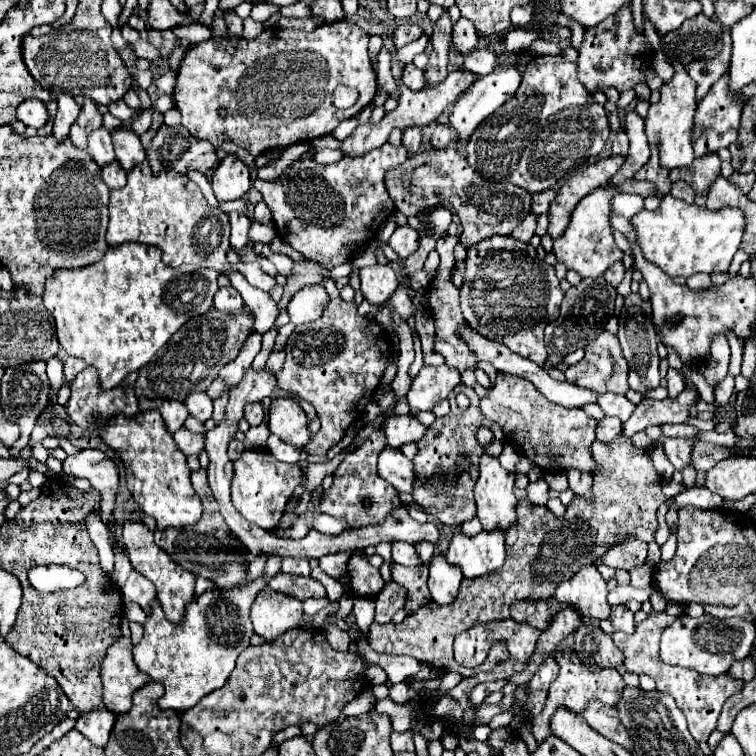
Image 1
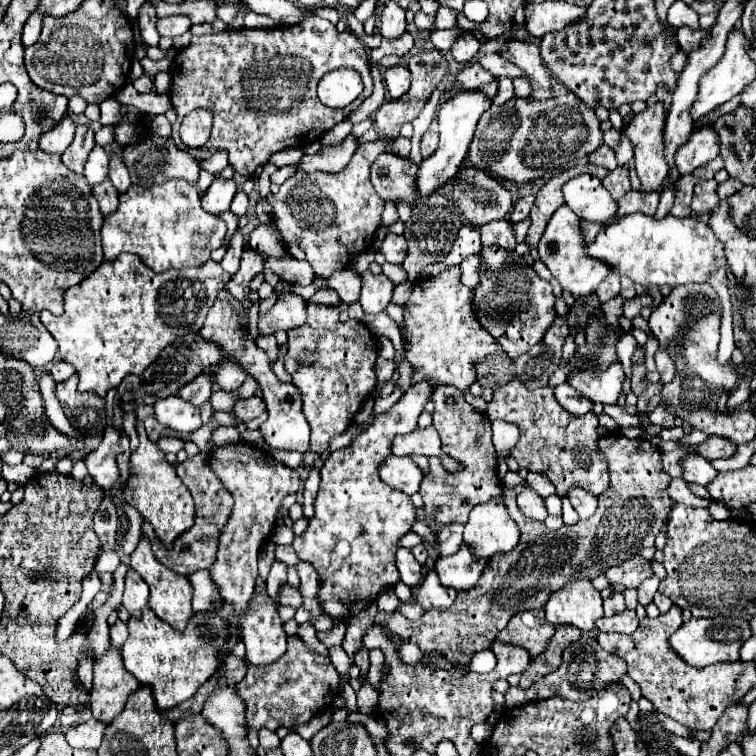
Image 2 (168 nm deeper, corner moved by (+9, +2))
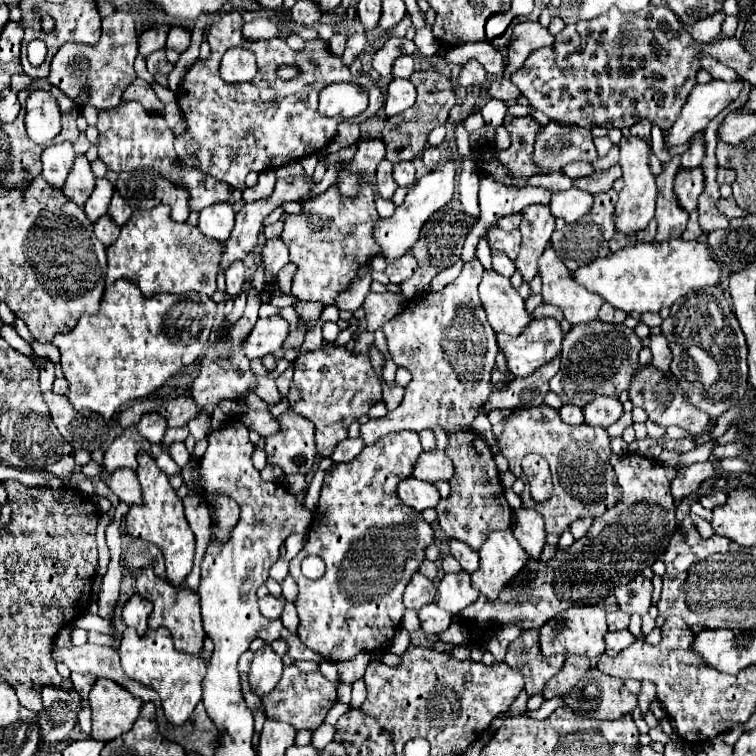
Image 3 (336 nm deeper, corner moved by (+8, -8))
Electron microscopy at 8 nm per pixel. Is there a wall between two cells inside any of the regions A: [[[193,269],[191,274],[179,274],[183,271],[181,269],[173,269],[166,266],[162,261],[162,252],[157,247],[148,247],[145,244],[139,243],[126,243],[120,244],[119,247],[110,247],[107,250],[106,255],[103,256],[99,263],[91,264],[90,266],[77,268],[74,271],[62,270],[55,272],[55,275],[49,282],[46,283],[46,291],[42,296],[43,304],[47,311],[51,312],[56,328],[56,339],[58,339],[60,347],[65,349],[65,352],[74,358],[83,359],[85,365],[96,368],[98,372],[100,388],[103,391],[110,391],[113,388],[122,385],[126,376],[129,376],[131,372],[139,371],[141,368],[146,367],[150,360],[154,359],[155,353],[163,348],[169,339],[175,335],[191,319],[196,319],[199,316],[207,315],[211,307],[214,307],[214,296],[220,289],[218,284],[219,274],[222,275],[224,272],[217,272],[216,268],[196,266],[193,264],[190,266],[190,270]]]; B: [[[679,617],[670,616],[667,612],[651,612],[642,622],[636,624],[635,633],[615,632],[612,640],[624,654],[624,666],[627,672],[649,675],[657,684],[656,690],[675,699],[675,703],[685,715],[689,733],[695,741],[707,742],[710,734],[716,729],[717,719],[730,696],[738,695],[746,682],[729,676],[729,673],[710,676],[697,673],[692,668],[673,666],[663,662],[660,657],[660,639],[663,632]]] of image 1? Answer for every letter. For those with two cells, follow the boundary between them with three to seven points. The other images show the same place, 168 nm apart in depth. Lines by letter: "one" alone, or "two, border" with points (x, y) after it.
A: one
B: one

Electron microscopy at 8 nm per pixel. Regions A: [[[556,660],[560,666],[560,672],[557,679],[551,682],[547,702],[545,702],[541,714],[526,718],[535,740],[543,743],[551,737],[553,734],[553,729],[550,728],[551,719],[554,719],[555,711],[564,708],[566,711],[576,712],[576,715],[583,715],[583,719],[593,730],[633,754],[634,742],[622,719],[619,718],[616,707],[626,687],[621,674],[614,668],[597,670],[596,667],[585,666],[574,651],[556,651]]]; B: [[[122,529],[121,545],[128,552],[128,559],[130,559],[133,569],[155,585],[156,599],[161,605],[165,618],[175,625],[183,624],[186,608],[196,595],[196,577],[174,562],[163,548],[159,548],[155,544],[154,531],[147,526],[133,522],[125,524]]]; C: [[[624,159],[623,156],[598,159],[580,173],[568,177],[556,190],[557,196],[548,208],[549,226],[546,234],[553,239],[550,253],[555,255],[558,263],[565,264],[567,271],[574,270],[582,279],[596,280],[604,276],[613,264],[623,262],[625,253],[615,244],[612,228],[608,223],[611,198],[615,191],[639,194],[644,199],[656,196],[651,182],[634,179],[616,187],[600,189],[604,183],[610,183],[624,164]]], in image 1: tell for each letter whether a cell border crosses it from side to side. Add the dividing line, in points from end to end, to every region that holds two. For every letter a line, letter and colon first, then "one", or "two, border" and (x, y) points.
A: two, border (615, 707), (607, 706), (597, 700), (591, 700), (585, 706), (582, 714)
B: one
C: two, border (599, 189), (595, 188), (587, 193), (574, 206), (567, 225), (554, 240)

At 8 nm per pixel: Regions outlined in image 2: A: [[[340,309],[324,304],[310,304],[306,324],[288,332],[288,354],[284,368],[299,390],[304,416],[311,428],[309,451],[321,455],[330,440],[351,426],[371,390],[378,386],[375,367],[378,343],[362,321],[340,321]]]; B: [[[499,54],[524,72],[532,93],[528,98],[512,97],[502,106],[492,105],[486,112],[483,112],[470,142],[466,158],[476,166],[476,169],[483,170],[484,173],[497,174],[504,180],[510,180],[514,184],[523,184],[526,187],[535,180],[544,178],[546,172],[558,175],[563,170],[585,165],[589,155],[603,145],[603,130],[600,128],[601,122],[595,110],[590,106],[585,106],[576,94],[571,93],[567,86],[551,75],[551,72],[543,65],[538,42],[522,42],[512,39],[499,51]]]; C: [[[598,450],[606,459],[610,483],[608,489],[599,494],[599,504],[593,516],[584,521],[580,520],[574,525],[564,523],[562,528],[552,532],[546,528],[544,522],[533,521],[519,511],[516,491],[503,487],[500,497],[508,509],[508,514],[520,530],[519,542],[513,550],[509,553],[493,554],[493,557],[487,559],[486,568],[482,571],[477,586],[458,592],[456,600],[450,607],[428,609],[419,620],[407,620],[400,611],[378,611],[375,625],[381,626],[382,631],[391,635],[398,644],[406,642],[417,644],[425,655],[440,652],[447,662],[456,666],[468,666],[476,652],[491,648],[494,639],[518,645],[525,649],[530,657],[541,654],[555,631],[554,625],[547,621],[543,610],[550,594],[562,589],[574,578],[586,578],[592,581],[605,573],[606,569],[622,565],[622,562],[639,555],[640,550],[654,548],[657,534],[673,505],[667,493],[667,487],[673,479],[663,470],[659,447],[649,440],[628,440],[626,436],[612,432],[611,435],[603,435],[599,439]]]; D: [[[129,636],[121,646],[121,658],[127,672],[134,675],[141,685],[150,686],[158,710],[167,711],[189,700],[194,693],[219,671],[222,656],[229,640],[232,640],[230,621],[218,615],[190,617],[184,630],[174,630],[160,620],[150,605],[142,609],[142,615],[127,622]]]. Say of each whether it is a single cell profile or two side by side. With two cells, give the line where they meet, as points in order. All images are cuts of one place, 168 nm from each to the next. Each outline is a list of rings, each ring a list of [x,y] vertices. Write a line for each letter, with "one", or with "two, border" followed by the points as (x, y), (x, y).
A: one
B: one
C: two, border (542, 609), (526, 608), (517, 612), (495, 638)
D: one

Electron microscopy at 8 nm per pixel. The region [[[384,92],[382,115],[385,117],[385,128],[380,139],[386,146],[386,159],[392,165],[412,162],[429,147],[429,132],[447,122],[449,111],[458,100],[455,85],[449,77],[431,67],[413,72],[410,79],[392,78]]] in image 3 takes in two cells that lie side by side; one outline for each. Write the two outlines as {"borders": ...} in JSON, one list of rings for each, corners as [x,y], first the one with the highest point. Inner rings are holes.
{"borders":[[[[434,67],[428,70],[413,72],[410,81],[416,88],[416,100],[407,111],[399,113],[398,116],[385,118],[383,132],[380,139],[386,146],[386,159],[389,163],[401,164],[401,162],[412,162],[419,154],[427,149],[429,132],[437,126],[444,125],[449,117],[449,111],[456,105],[458,100],[455,85],[451,79]]],[[[392,78],[384,89],[384,105],[382,115],[385,118],[398,116],[399,113],[411,108],[416,100],[416,88],[410,79]]]]}

